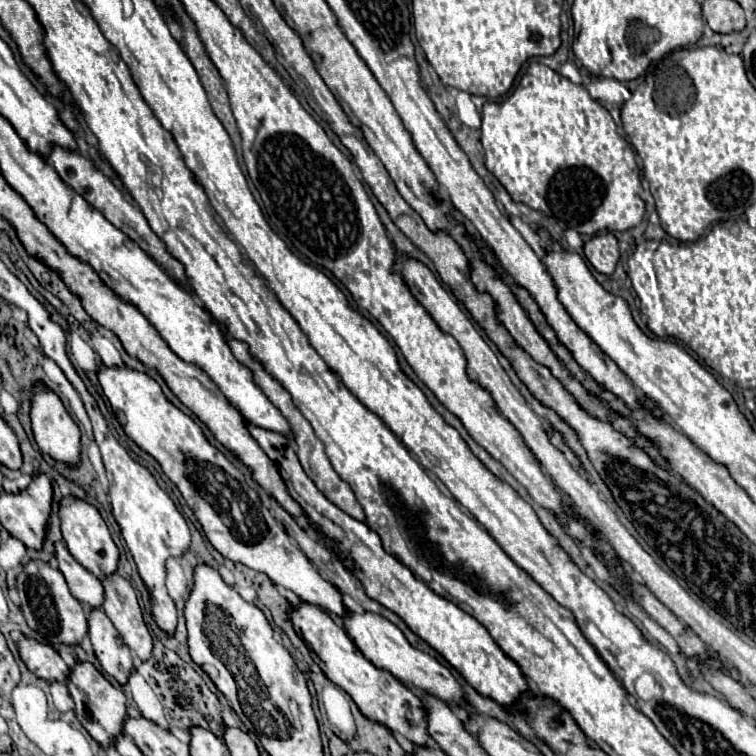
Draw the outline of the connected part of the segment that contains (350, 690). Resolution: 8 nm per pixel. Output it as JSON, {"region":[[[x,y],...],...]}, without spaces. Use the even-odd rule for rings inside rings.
{"region":[[[301,602],[299,606],[293,606],[291,620],[301,640],[313,652],[313,658],[317,660],[325,676],[353,698],[365,718],[385,726],[391,732],[399,732],[415,746],[427,746],[431,736],[429,732],[425,732],[425,708],[421,708],[421,698],[413,690],[403,686],[395,676],[379,670],[371,660],[365,660],[365,656],[357,652],[353,640],[345,636],[345,630],[331,618],[329,612],[319,606]]]}

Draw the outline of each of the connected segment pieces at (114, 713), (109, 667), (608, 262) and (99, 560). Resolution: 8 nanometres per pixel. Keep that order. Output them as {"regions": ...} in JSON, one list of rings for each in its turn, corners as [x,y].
{"regions":[[[[77,662],[71,668],[67,688],[75,702],[77,720],[87,728],[87,732],[93,736],[93,740],[97,740],[101,746],[111,746],[115,740],[115,734],[121,732],[123,720],[127,718],[125,694],[119,688],[115,688],[91,662]]],[[[91,608],[87,620],[89,620],[91,644],[101,668],[109,676],[113,676],[119,684],[125,684],[129,672],[133,670],[127,644],[117,636],[117,630],[113,628],[111,620],[105,616],[101,608]]],[[[611,232],[595,234],[589,242],[585,242],[585,256],[597,272],[613,274],[619,260],[617,238]]],[[[67,494],[59,502],[59,520],[61,520],[61,534],[67,550],[71,556],[83,564],[89,572],[93,572],[97,578],[105,578],[107,574],[113,574],[117,570],[119,562],[119,550],[115,542],[111,540],[111,534],[107,530],[107,524],[103,522],[101,514],[95,506],[89,502],[77,498],[75,494]]]]}

